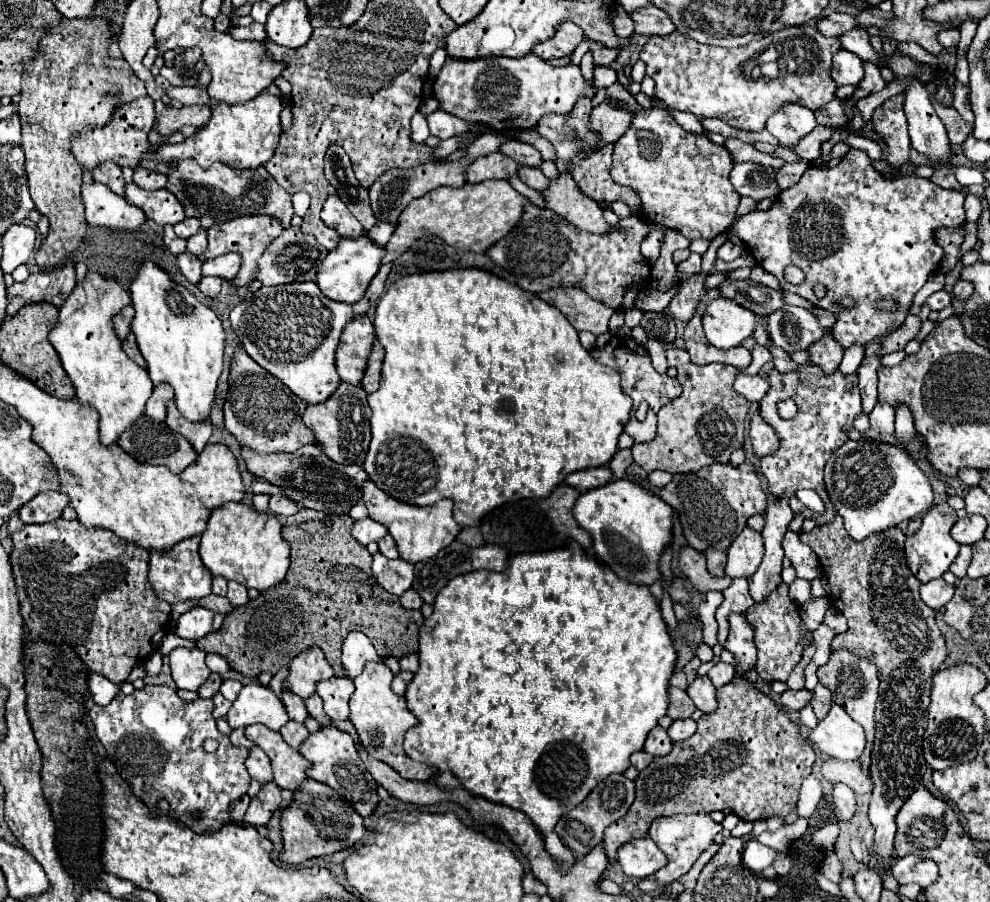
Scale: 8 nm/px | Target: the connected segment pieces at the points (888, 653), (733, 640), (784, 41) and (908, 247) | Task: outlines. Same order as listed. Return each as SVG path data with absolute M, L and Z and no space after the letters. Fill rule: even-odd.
M830 525L800 533L800 541L818 555L822 573L828 579L830 605L848 619L848 631L832 639L832 651L850 649L856 657L866 657L878 667L880 699L876 705L876 739L870 765L874 791L868 815L876 829L876 853L888 869L892 867L890 857L894 857L896 813L922 783L928 767L922 755L922 735L926 729L930 687L932 677L946 661L946 645L934 621L934 611L920 599L918 579L906 567L904 539L906 535L900 527L886 529L862 541L850 539L842 527L830 533Z
M730 613L728 615L728 641L724 643L724 649L728 649L736 661L738 661L738 671L744 673L746 669L754 667L756 663L756 645L754 645L754 629L746 621L744 613Z
M814 23L808 25L796 25L790 29L782 29L778 33L770 33L762 37L760 41L752 41L746 47L726 49L726 47L714 47L714 45L702 45L694 41L692 37L686 37L684 33L670 33L666 37L650 37L644 45L640 59L646 63L646 75L656 81L656 97L662 99L668 107L694 113L696 117L718 117L724 123L728 123L734 129L740 131L762 131L766 129L766 121L782 109L782 105L800 103L812 111L828 105L832 99L836 99L836 87L830 69L832 69L832 57L838 53L840 41L836 37L822 37L818 33L818 27ZM768 45L774 45L778 53L778 77L766 77L760 75L760 55L766 51Z
M852 149L840 159L840 163L828 169L820 171L816 167L810 167L794 187L782 191L774 199L774 205L768 211L750 211L738 217L730 225L726 235L736 235L740 241L744 241L756 263L768 273L776 275L784 291L796 293L822 309L834 311L838 319L832 327L832 337L842 347L850 347L854 343L866 345L868 341L886 335L888 331L904 323L914 295L938 269L944 257L944 249L934 241L934 229L958 229L964 225L964 221L964 193L942 189L930 179L922 179L916 175L886 179L874 167L866 151ZM790 265L796 265L804 271L806 279L802 285L792 285L784 279L784 269ZM816 283L822 283L826 287L826 295L822 299L814 295ZM844 297L854 299L856 305L852 309L840 307L838 301ZM884 297L892 297L898 303L898 309L888 313L880 311L878 303Z

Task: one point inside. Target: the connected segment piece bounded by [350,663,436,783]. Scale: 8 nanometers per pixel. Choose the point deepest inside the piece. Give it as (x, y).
(381, 722)

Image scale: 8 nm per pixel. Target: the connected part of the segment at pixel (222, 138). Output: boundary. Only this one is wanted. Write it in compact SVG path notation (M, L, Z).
M260 93L252 101L230 105L230 103L216 103L212 105L212 119L196 131L196 135L188 137L184 143L178 145L166 145L164 161L170 161L174 157L192 157L196 159L204 169L208 169L212 163L222 161L230 167L258 167L270 161L274 155L274 149L278 145L282 125L280 125L280 111L282 111L282 99L270 93Z

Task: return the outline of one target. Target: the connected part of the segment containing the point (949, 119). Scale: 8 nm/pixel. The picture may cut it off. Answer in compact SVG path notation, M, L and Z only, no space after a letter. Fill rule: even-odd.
M930 83L928 85L928 89L930 89L930 93L932 93L932 103L934 103L934 109L936 109L936 113L938 113L938 117L942 119L942 123L946 125L946 129L948 129L948 135L950 135L950 143L954 143L954 145L960 145L960 143L964 143L964 139L970 135L970 131L972 131L972 127L958 115L958 111L956 109L946 109L946 107L942 107L940 103L936 103L936 97L934 97L934 85Z

